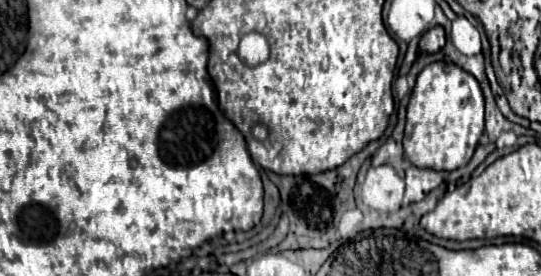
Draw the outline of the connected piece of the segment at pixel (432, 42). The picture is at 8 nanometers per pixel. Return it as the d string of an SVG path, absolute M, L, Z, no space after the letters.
M433 27L419 39L419 49L425 53L437 53L445 45L445 31L443 27Z

